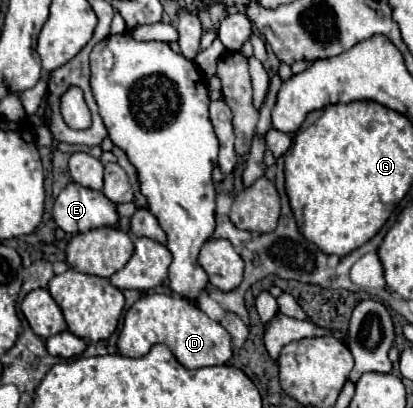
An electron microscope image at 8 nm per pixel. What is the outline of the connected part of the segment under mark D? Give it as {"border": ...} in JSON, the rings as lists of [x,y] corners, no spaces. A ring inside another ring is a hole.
{"border":[[[144,295],[126,311],[124,327],[118,335],[120,355],[138,359],[144,357],[156,343],[164,343],[188,369],[224,365],[232,357],[232,341],[228,331],[180,295]]]}

